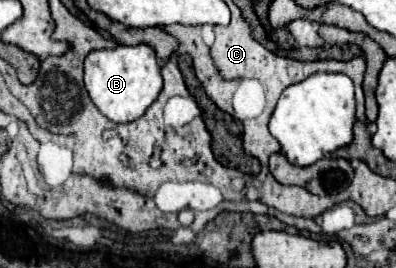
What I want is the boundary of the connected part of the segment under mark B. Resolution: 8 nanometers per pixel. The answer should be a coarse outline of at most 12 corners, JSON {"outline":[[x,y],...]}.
{"outline":[[151,46],[95,50],[85,88],[111,122],[133,122],[163,78]]}

